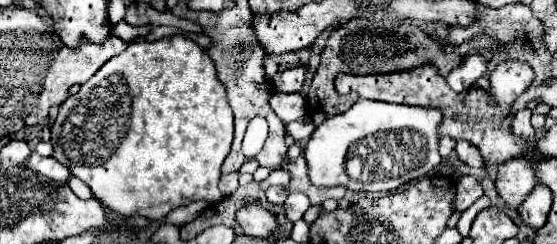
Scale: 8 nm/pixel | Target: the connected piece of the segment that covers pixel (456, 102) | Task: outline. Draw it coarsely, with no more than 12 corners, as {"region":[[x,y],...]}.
{"region":[[434,65],[340,73],[336,91],[438,107],[440,135],[476,145],[486,165],[526,153],[510,105],[454,93]]}

